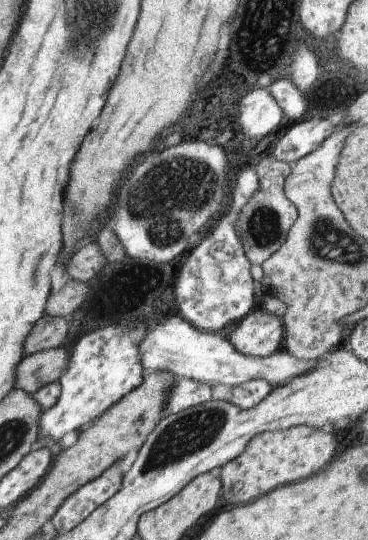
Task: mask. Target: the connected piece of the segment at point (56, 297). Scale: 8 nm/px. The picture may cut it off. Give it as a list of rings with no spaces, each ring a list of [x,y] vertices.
[[[64,281],[60,289],[50,289],[50,295],[48,295],[46,305],[44,305],[44,313],[52,315],[52,317],[70,315],[84,301],[86,289],[88,289],[86,283]]]

